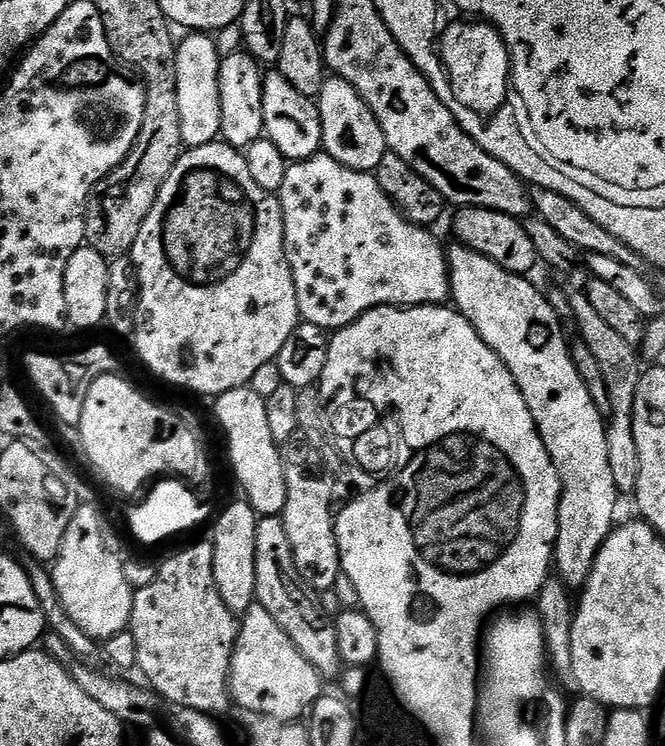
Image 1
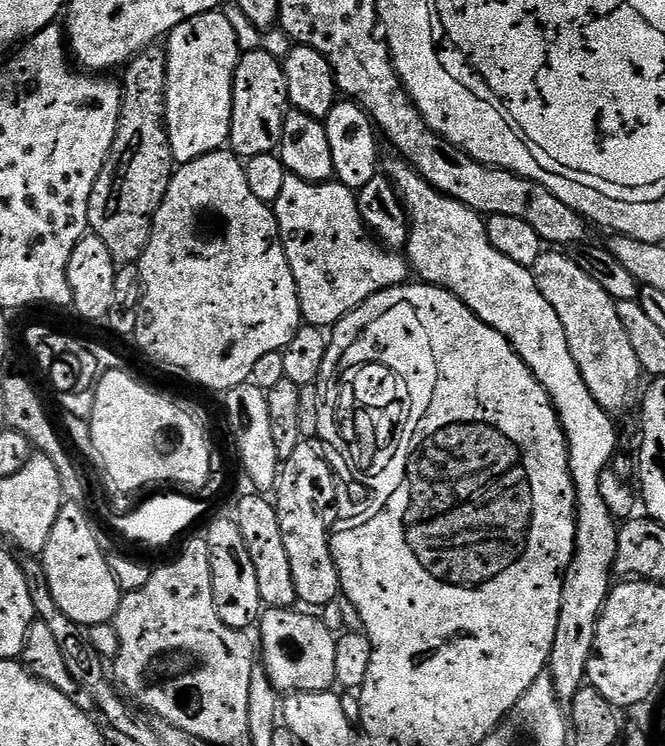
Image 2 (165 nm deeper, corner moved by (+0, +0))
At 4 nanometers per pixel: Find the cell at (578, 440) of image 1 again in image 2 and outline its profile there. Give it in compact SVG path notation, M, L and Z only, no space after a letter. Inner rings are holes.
M395 158L388 164L386 175L391 178L393 186L400 191L400 199L408 210L410 231L406 259L411 271L416 272L425 284L435 284L437 288L445 288L460 299L469 313L475 316L479 323L498 330L498 334L510 342L512 349L526 362L526 366L538 378L538 382L550 394L552 405L560 418L560 425L566 434L568 443L568 461L572 467L572 481L576 490L576 534L575 553L564 575L562 590L562 610L558 616L558 630L554 636L554 646L550 650L547 675L550 677L556 696L562 702L571 702L580 688L585 687L588 679L588 663L594 650L594 634L598 630L598 618L604 609L606 598L612 589L611 574L615 569L617 558L616 519L609 512L609 507L598 494L598 485L603 479L617 449L618 427L610 413L594 400L594 394L586 390L586 382L582 382L582 374L578 370L578 362L574 362L574 354L570 354L570 346L566 346L566 330L562 330L562 322L558 322L558 314L554 314L554 306L542 298L538 286L534 282L531 271L518 262L510 262L506 254L494 250L488 237L488 226L485 217L474 211L469 204L455 200L432 187L418 174L415 168L403 158Z

